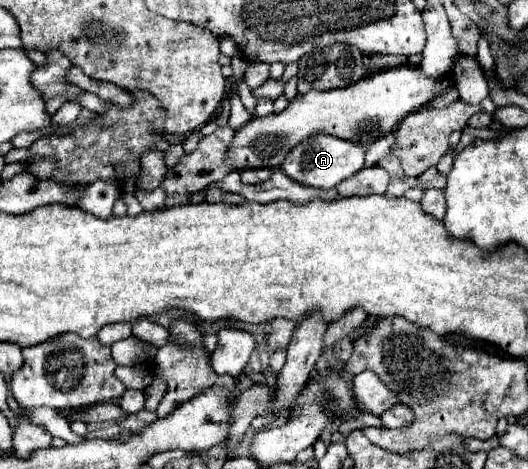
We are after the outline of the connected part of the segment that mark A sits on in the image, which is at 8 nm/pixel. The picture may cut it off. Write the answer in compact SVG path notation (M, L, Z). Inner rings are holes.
M315 135L315 139L307 139L299 143L293 151L289 151L289 155L281 165L281 171L301 185L315 187L315 189L331 189L341 181L345 181L347 177L351 177L353 173L363 169L365 151L367 151L365 145L349 143L331 135Z

